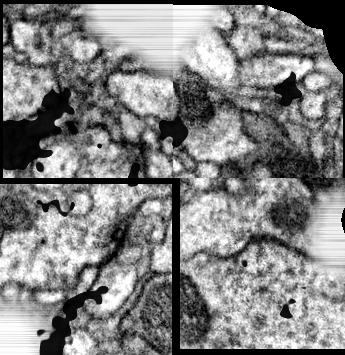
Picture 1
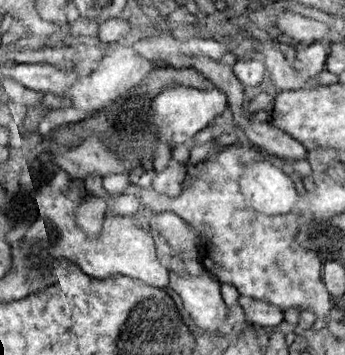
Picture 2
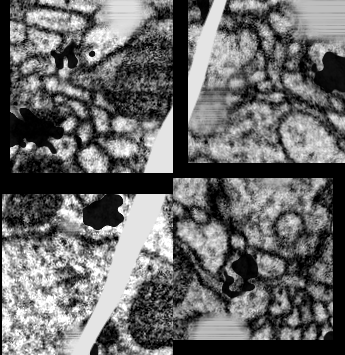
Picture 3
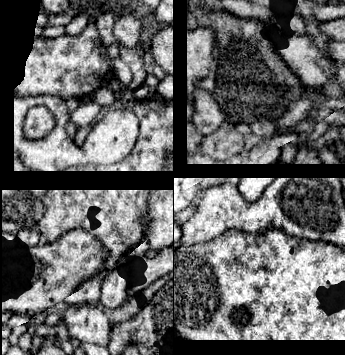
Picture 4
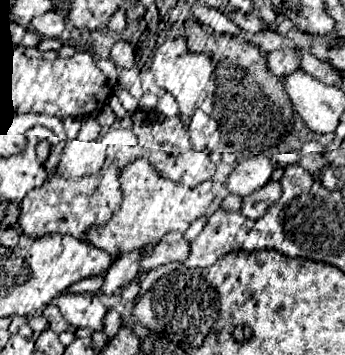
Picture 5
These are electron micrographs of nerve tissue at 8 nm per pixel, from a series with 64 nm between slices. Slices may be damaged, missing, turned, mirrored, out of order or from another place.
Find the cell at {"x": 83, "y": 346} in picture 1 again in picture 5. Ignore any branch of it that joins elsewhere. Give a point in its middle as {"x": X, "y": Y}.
{"x": 85, "y": 312}

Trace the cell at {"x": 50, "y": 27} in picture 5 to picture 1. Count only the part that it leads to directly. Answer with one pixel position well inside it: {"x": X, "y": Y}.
{"x": 31, "y": 37}

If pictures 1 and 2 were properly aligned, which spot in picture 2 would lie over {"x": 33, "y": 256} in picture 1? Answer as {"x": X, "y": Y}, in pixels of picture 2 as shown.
{"x": 285, "y": 278}

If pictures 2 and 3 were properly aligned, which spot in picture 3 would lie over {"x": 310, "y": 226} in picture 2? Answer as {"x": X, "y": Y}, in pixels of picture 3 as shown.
{"x": 324, "y": 183}

